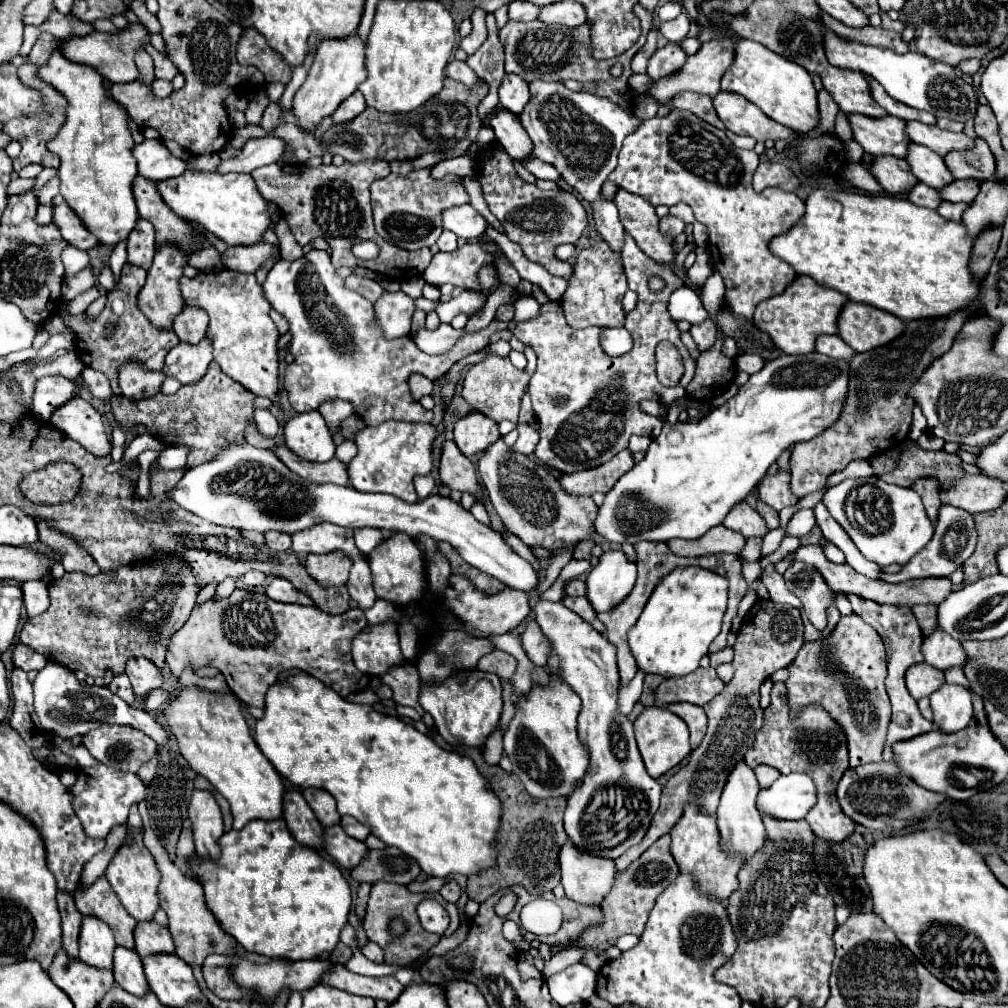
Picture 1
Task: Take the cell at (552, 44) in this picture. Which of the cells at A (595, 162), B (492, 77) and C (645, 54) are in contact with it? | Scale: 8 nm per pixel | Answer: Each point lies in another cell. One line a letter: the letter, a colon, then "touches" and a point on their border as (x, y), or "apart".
A: touches (611, 99)
B: touches (503, 51)
C: touches (638, 50)

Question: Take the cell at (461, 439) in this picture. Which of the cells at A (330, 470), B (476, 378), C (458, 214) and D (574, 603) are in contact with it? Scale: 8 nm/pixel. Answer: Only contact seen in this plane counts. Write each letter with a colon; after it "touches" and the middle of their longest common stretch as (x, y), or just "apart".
A: apart
B: touches (485, 416)
C: apart
D: apart

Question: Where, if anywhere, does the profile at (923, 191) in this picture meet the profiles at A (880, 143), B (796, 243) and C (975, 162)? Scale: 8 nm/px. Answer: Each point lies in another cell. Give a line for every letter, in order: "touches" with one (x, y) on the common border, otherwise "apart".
A: apart
B: touches (920, 206)
C: apart

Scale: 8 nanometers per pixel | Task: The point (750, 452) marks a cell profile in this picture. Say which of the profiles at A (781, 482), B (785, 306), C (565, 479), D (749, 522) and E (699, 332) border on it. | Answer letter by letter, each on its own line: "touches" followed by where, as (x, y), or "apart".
A: touches (760, 481)
B: touches (794, 354)
C: touches (620, 477)
D: touches (731, 510)
E: apart

